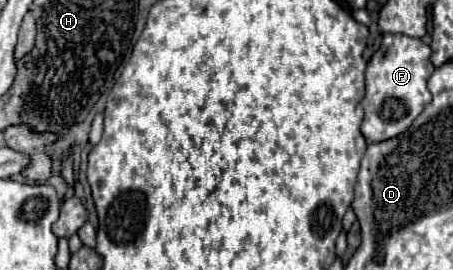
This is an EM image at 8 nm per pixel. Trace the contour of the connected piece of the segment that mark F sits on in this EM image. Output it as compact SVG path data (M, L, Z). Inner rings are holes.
M384 34L380 50L370 58L366 68L366 96L362 100L364 122L360 128L366 142L382 142L402 134L432 100L426 86L430 74L434 72L430 54L430 46L420 38L406 34Z

